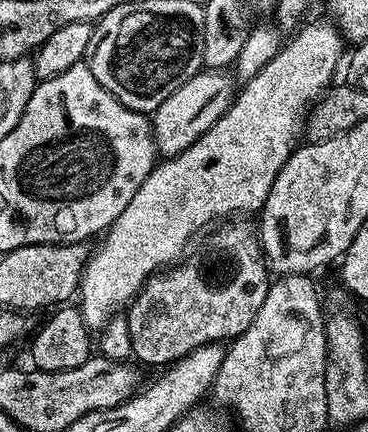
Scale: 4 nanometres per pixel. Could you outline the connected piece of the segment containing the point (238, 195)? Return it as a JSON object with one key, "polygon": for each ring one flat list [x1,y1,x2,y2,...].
{"polygon":[[332,22,309,23,305,28,304,27,305,24,290,38,294,38,290,43,288,40,288,42,274,54,278,54,274,59,266,61,265,65,258,71,257,76,246,85,242,92,240,90,236,94,233,104,222,113,219,117,219,121,215,121,215,125,211,125,211,129,207,129,207,133,203,133,183,153,174,155,166,161,158,162,156,166,154,166,153,172,146,177,143,181,143,185,139,185,135,197,131,197,127,209,123,209,123,213,119,213,119,217,116,221,104,232,103,238,100,240,100,242,102,241,101,248,99,248,98,251,94,250,88,263,85,264,85,272,81,275,81,286,79,288,79,300,81,299,81,303,79,302,79,310,81,316,85,319,85,324,87,324,90,329,105,328,112,317,124,312,126,308,132,304,133,300,137,298,137,294,145,288,145,283,148,282,149,279,166,269,172,268,174,264,182,258,180,255,184,253,185,246,187,246,208,223,213,223,216,219,226,218,225,220,228,220,230,217,245,217,248,211,257,213,265,206,267,197,275,185,275,177,283,169,283,165,289,160,289,156,293,154,295,148,302,142,303,136,306,134,307,116,311,108,326,94,327,88,334,82,334,80,332,81,333,74,337,71,337,62,341,59,341,50,347,47,346,40]]}

